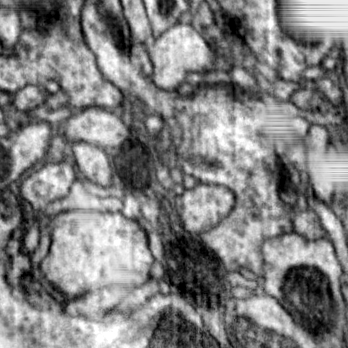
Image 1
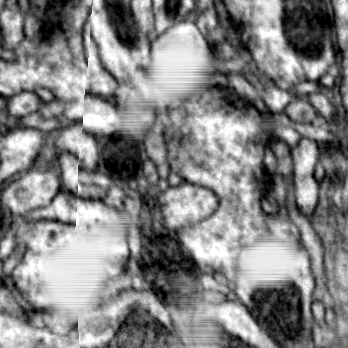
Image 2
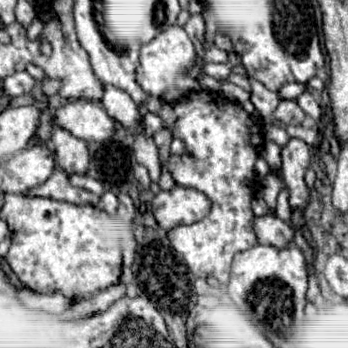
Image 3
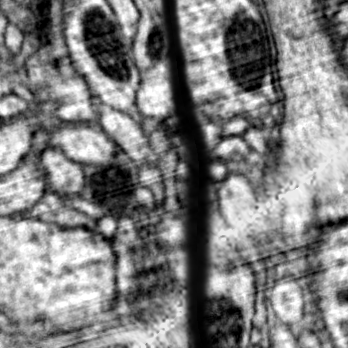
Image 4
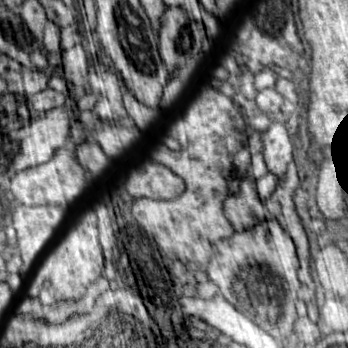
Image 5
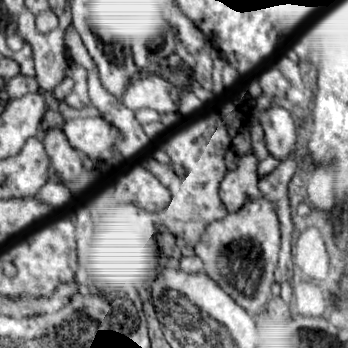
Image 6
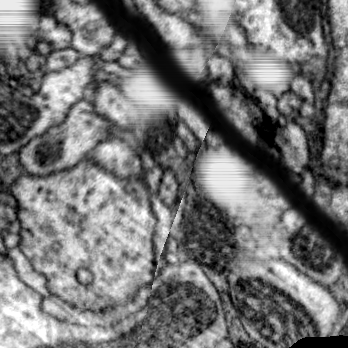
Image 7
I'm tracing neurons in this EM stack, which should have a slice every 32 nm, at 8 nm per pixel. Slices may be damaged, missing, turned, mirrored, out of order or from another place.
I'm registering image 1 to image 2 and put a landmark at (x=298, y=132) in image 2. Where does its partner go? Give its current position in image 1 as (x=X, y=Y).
(x=306, y=119)

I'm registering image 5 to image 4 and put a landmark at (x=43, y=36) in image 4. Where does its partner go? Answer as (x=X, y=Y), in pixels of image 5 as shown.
(x=79, y=31)

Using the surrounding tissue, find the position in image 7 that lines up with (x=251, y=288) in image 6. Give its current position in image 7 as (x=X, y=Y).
(x=325, y=266)

